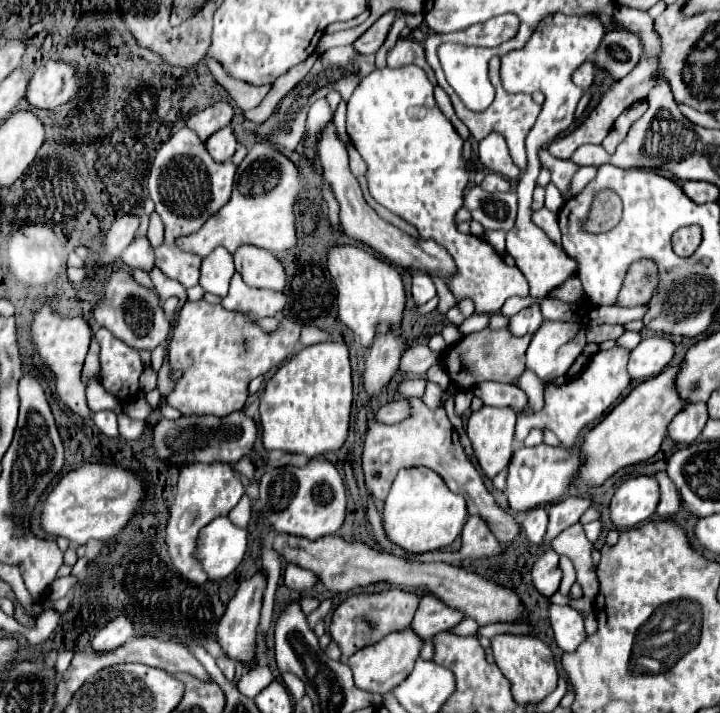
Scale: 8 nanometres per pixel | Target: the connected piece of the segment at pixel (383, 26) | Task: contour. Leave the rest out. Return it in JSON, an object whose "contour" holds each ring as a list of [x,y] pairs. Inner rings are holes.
{"contour":[[[397,9],[387,11],[383,17],[379,17],[379,19],[375,21],[373,27],[369,27],[369,29],[367,29],[367,31],[365,31],[365,33],[363,33],[355,43],[353,43],[353,47],[355,47],[359,53],[363,53],[363,55],[377,53],[379,47],[385,43],[387,33],[389,33],[393,21],[397,19],[397,15],[399,15]]]}

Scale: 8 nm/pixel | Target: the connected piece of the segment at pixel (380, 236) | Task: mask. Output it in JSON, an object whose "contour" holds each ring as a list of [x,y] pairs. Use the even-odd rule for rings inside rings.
{"contour":[[[329,121],[325,125],[325,129],[319,133],[319,139],[317,139],[317,155],[319,155],[319,163],[321,163],[321,169],[323,169],[323,177],[325,181],[331,185],[333,189],[333,195],[335,199],[339,201],[339,219],[341,219],[341,225],[345,229],[345,233],[369,247],[373,247],[375,251],[379,251],[385,259],[389,259],[391,263],[399,265],[399,267],[405,267],[405,269],[411,269],[411,271],[425,271],[429,273],[431,277],[439,277],[441,281],[449,281],[455,273],[457,273],[457,267],[455,263],[451,261],[451,255],[433,239],[413,239],[409,237],[407,233],[403,233],[401,229],[397,229],[395,225],[383,221],[369,205],[367,201],[363,199],[363,193],[361,193],[361,187],[357,183],[357,177],[351,173],[349,169],[349,155],[347,155],[347,149],[343,145],[343,141],[339,139],[337,135],[337,129],[335,129],[335,123]]]}

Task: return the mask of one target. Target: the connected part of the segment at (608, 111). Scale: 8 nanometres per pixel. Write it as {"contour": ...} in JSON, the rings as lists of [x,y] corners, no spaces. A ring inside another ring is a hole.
{"contour":[[[645,57],[640,59],[637,69],[633,69],[633,73],[629,73],[629,75],[623,77],[621,81],[613,83],[613,85],[605,91],[605,95],[603,95],[601,103],[597,105],[597,109],[595,109],[571,135],[561,137],[561,139],[557,139],[557,141],[553,141],[553,143],[549,145],[549,153],[551,153],[553,157],[557,157],[557,159],[569,159],[569,157],[573,155],[573,151],[575,151],[577,147],[585,145],[585,143],[595,143],[595,145],[599,145],[599,143],[605,139],[605,135],[609,133],[609,129],[613,127],[615,119],[621,115],[621,111],[625,111],[631,103],[641,101],[641,99],[647,97],[649,89],[651,89],[653,83],[655,83],[655,71],[657,71],[657,63],[645,61]]]}

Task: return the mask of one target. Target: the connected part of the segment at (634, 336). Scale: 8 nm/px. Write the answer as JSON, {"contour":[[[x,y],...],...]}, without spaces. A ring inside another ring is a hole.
{"contour":[[[625,331],[625,333],[617,339],[617,343],[619,343],[621,347],[627,347],[627,349],[635,349],[635,347],[639,345],[639,341],[641,341],[641,333],[635,333],[635,331]]]}

